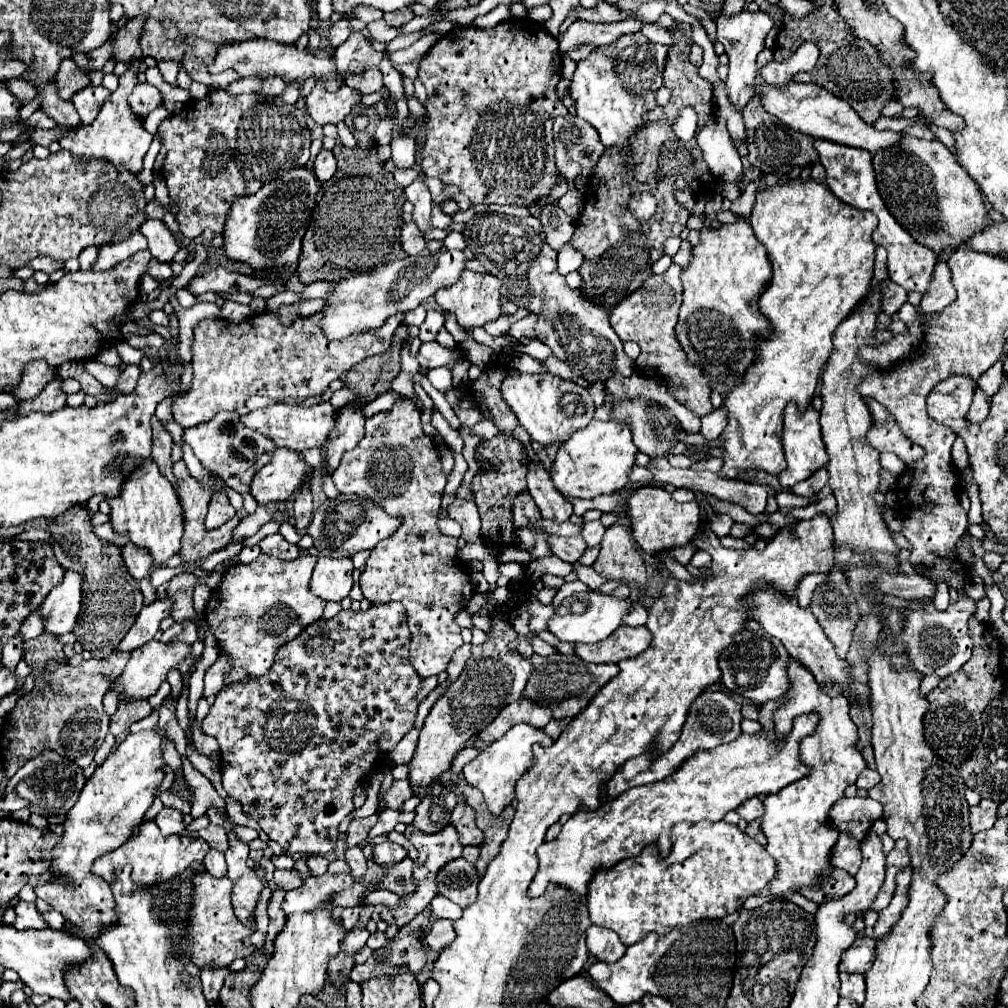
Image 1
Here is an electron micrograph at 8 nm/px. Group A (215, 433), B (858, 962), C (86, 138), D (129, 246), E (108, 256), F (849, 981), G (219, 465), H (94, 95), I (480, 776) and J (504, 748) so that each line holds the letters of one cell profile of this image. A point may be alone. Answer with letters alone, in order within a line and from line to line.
A G
B
C
D E
F
H
I J

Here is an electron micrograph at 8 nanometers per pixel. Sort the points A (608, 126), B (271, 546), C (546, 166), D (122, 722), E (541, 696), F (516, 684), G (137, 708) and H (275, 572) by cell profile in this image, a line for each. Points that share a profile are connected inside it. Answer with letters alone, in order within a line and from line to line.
A
B
C
D G
E
F
H

